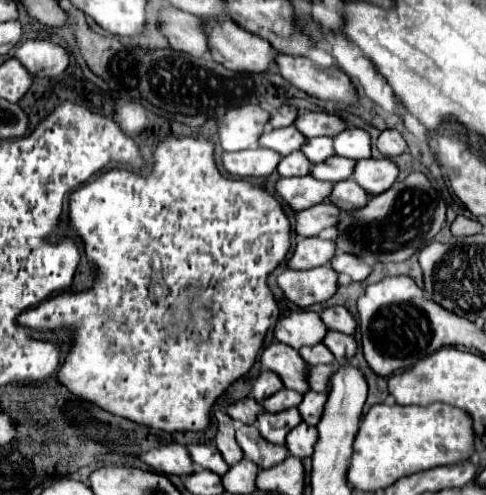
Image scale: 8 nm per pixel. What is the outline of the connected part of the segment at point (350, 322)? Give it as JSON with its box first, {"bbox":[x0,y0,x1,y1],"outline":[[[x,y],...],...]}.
{"bbox":[321,307,357,335],"outline":[[[327,307],[321,313],[321,319],[333,331],[339,331],[339,333],[345,333],[345,335],[355,335],[357,323],[345,307]]]}

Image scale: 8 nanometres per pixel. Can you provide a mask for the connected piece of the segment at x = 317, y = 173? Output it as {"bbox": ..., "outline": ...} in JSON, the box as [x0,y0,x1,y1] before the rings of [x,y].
{"bbox":[311,157,357,183],"outline":[[[329,157],[327,161],[323,163],[317,163],[311,167],[311,175],[315,179],[321,179],[321,181],[331,181],[331,183],[337,183],[337,181],[345,181],[353,175],[353,165],[357,161],[353,159],[345,159],[345,157]]]}

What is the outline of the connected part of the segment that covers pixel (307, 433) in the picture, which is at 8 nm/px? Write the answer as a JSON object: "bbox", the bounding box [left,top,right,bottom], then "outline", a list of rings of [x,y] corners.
{"bbox":[287,423,317,459],"outline":[[[305,423],[297,425],[289,435],[287,435],[287,449],[293,457],[305,459],[313,455],[313,445],[317,443],[317,429],[309,427]]]}

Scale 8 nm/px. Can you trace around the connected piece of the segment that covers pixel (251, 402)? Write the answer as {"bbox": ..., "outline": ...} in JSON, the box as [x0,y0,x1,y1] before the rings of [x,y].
{"bbox":[227,399,263,425],"outline":[[[243,399],[237,401],[235,405],[231,405],[227,409],[227,413],[237,421],[237,423],[245,423],[245,425],[253,425],[257,423],[257,413],[263,413],[263,405],[257,403],[255,399]]]}

